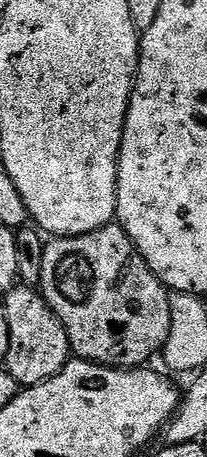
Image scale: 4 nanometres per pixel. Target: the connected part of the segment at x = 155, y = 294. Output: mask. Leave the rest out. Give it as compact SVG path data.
M112 221L107 226L97 229L91 233L84 235L69 235L66 237L55 237L46 244L44 249L44 264L41 267L41 294L47 300L47 304L53 309L53 313L61 321L61 325L65 325L67 336L71 342L72 356L86 359L88 363L102 363L105 367L122 367L124 369L139 369L147 363L151 358L158 356L163 350L165 341L169 335L169 325L171 318L169 317L169 301L171 295L168 288L163 286L162 281L149 269L149 265L145 265L145 261L141 257L139 250L133 245L133 241L129 237L129 233L125 233L125 229L119 226L118 222Z

